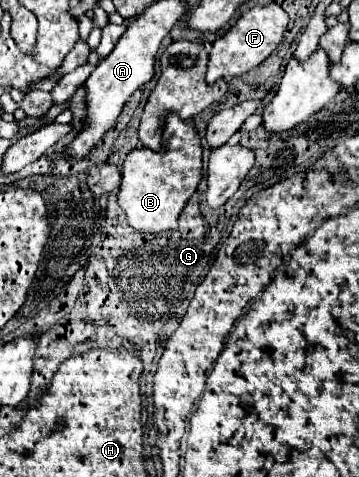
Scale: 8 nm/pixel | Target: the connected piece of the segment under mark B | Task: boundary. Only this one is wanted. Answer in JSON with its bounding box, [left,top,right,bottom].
[119,115,203,233]

